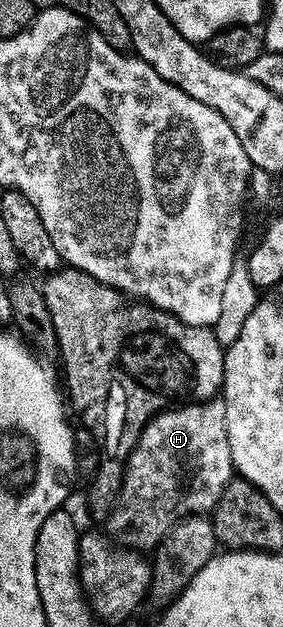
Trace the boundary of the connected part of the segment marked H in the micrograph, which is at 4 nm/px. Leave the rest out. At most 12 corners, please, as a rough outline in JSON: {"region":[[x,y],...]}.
{"region":[[226,403],[155,414],[104,522],[153,551],[236,474]]}

